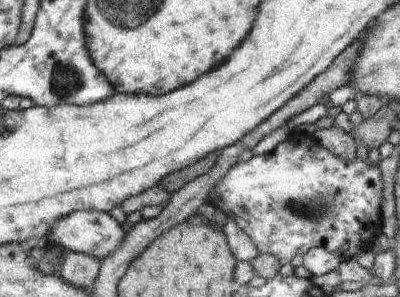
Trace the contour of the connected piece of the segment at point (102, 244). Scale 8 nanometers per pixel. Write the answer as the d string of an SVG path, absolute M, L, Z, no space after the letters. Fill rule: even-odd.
M72 212L53 226L49 237L66 251L94 255L103 260L123 246L126 233L121 225L109 213Z

